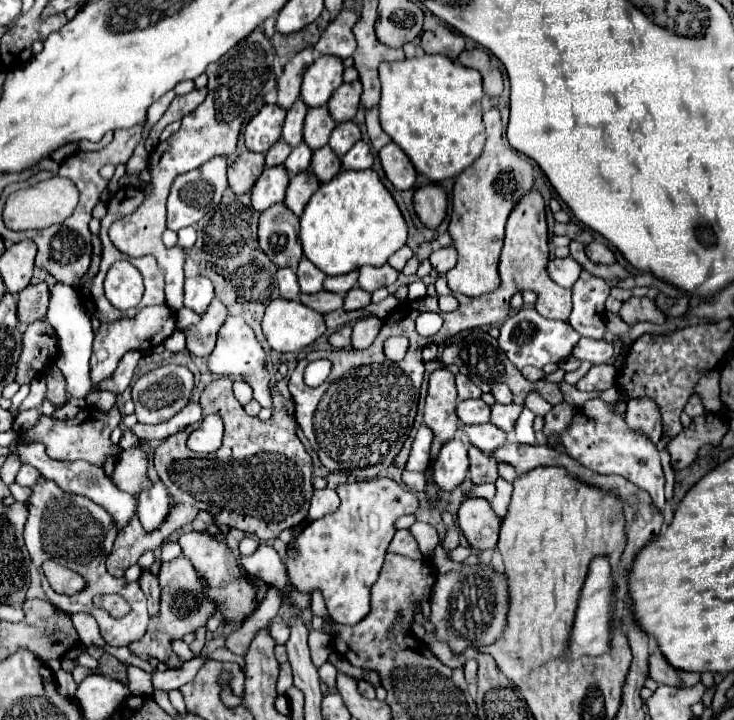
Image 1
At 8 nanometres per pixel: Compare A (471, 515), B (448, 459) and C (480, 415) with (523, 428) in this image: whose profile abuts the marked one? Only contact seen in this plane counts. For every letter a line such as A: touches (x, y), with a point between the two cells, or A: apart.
A: apart
B: apart
C: apart

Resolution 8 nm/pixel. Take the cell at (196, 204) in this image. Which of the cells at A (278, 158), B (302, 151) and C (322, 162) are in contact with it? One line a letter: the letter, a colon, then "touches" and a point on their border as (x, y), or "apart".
A: apart
B: apart
C: apart

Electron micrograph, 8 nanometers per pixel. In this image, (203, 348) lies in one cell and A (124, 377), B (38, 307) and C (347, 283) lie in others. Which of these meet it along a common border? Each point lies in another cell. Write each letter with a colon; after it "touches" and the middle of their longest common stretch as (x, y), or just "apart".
A: apart
B: apart
C: apart

